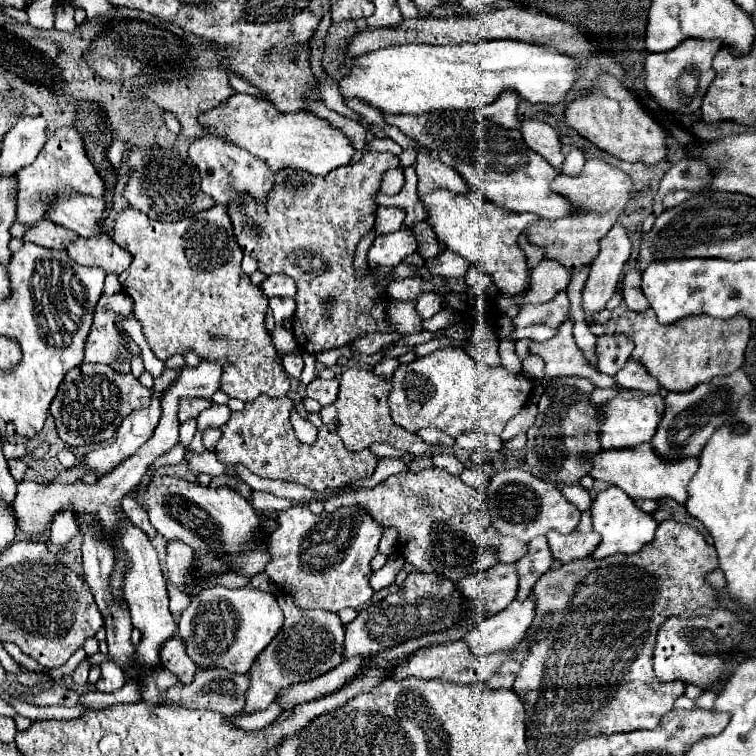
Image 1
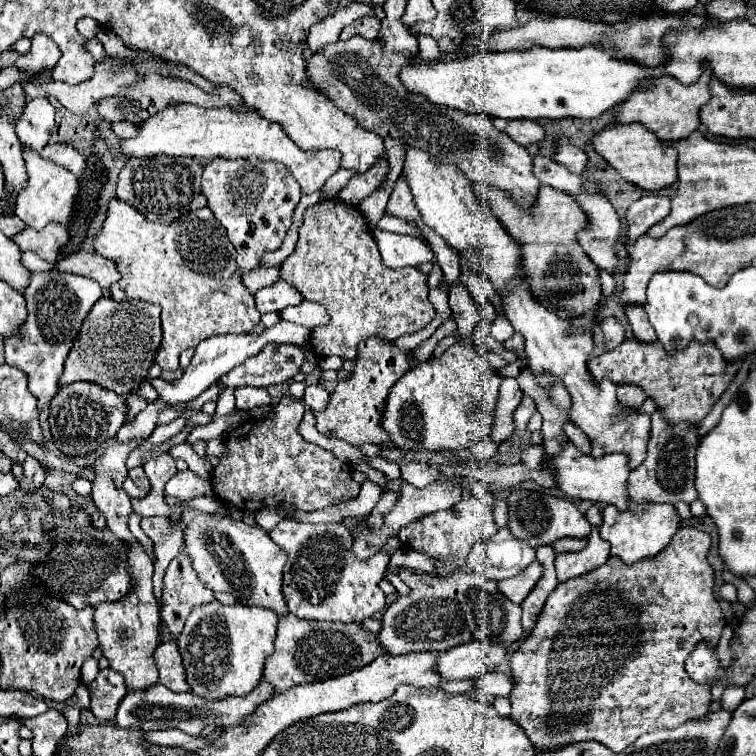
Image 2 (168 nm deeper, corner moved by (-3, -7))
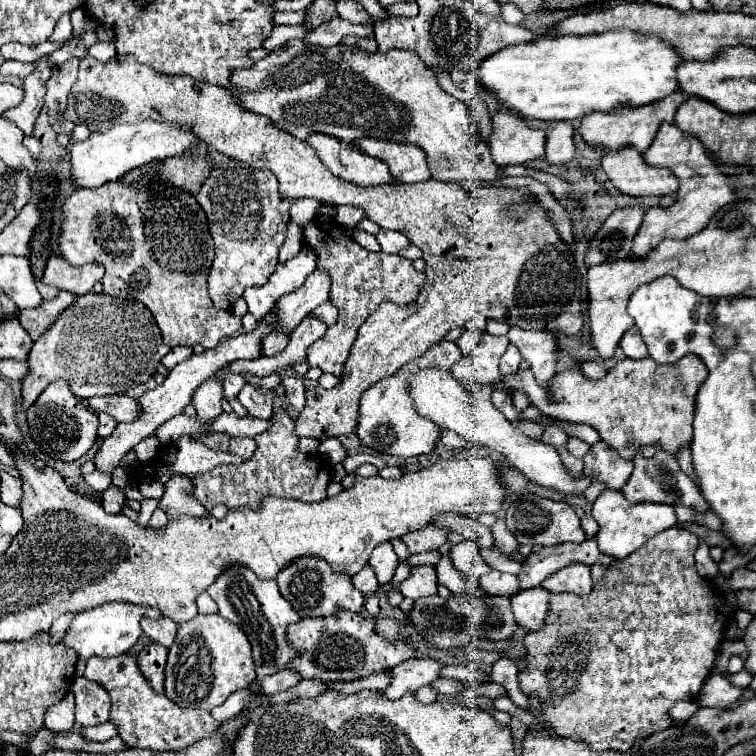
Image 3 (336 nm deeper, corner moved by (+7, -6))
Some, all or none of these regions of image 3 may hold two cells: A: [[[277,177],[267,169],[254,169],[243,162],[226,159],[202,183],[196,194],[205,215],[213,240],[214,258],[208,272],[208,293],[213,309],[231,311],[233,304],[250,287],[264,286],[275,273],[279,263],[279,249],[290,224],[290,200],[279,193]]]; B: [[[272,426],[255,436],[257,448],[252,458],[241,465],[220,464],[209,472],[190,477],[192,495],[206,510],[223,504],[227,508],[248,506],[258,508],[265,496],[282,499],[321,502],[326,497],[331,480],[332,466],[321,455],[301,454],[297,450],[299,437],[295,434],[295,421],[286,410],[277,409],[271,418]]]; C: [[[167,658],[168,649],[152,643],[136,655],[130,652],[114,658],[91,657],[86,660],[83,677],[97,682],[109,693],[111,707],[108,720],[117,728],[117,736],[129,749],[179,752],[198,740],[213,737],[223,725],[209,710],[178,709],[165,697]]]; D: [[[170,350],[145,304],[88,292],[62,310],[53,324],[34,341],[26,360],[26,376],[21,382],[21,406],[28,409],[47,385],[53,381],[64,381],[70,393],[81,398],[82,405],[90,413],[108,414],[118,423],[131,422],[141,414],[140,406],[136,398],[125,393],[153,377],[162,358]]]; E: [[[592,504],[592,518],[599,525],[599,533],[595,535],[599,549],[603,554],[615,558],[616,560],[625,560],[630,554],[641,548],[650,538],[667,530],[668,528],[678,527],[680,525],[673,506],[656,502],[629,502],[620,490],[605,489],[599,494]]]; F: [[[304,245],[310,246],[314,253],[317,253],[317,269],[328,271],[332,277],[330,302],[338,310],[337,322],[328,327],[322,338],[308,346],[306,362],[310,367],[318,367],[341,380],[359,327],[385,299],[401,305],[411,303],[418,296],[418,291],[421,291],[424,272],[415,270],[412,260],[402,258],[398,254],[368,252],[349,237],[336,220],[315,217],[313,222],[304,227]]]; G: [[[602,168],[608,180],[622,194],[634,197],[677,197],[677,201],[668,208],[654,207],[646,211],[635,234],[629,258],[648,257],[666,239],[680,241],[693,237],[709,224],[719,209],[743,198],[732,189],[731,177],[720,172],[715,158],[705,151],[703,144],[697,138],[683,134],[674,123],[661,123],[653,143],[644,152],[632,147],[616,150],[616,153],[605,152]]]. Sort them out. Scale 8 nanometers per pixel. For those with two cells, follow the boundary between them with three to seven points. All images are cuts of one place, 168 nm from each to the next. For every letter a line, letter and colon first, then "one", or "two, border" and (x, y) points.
A: one
B: one
C: two, border (136, 655), (137, 670), (157, 692), (163, 693)
D: two, border (124, 393), (91, 396), (83, 400)
E: one
F: one
G: two, border (642, 152), (641, 156), (646, 164), (668, 167), (672, 171), (678, 182), (676, 194)

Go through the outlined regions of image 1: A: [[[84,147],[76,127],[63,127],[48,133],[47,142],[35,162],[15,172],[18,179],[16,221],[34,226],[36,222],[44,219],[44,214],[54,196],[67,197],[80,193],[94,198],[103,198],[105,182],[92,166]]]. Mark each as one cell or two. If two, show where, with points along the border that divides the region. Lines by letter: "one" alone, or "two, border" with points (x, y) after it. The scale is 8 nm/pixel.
A: one

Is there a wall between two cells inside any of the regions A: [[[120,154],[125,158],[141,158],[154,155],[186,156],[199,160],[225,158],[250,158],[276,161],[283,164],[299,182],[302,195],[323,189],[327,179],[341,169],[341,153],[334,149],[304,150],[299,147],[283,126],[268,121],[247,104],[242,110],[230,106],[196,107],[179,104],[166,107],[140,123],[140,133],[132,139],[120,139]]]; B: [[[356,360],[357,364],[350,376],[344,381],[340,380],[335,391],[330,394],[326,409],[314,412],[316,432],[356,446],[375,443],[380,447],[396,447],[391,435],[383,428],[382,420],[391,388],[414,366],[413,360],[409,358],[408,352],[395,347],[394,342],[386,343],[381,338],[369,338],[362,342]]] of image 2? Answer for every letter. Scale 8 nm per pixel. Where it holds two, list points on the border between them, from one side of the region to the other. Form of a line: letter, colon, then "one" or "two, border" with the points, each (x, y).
A: one
B: one

